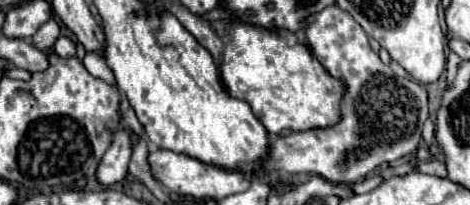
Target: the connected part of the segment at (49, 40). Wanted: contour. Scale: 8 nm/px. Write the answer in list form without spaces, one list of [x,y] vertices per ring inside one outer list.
[[[54,19],[43,24],[33,36],[33,44],[41,51],[47,52],[53,47],[60,35],[60,27]]]

